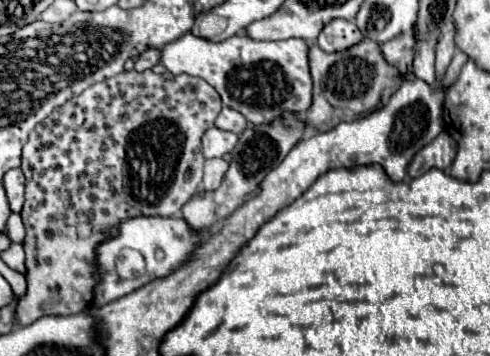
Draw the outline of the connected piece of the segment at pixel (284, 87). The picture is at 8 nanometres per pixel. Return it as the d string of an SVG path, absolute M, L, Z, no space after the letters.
M186 33L160 47L160 53L162 65L170 73L202 77L220 93L226 107L240 111L252 125L268 125L284 113L294 113L300 119L312 105L308 45L304 39L254 41L248 35L234 35L222 43L212 43Z

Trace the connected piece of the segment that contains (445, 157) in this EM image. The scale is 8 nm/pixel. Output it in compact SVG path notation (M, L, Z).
M442 131L432 143L428 143L424 149L420 149L414 155L408 167L408 175L414 179L432 167L448 169L454 157L456 157L456 141L446 131Z

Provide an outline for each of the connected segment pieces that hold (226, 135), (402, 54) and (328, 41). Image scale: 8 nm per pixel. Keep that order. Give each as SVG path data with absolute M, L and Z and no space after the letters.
M212 127L202 137L202 153L206 159L224 157L226 153L232 153L238 143L238 135L230 131L222 131L218 127Z
M416 33L398 35L396 39L382 43L382 53L390 65L398 67L400 73L406 75L410 71L412 59L416 57Z
M334 19L322 29L316 43L318 43L320 49L324 49L328 53L334 53L334 51L346 51L348 47L362 41L362 37L364 35L360 33L360 29L352 21Z

